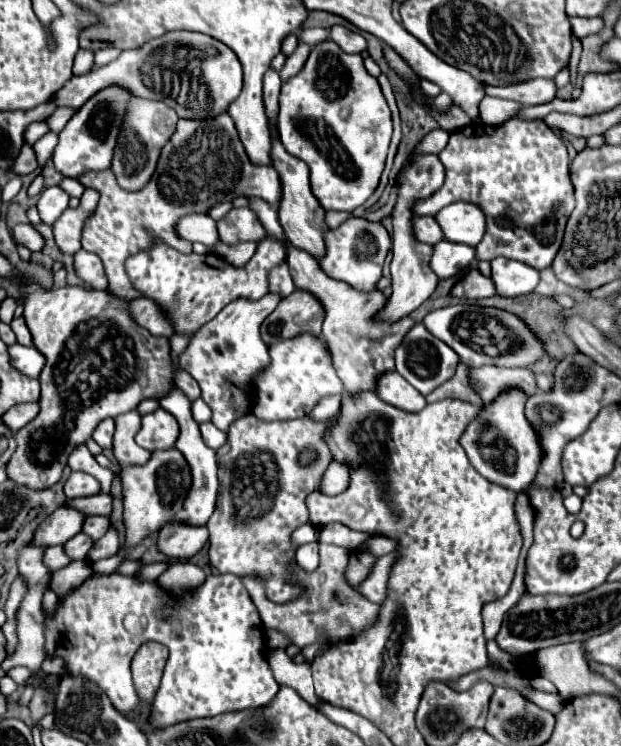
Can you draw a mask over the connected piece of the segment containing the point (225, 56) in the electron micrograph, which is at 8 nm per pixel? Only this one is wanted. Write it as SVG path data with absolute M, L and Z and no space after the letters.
M171 31L165 33L157 39L147 41L145 45L137 47L137 49L129 49L123 51L113 63L99 67L99 69L91 69L85 75L79 77L71 77L65 87L61 87L61 91L57 91L57 95L53 97L53 103L57 107L69 107L69 109L79 109L89 97L93 97L99 89L107 87L107 85L123 85L129 87L129 91L135 97L143 97L143 99L153 99L153 101L163 101L169 107L173 107L177 111L177 115L181 119L213 119L221 113L227 111L227 107L237 99L237 95L241 93L243 87L243 69L241 63L237 59L237 55L221 41L203 35L203 33L193 33L193 31Z

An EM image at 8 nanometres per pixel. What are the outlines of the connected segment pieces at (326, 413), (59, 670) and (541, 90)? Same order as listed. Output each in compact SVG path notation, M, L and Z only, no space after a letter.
M331 395L331 397L323 397L315 409L311 411L311 419L317 419L317 421L325 421L325 419L331 419L337 415L339 411L339 405L341 405L341 395Z
M46 657L42 663L42 669L47 674L62 676L66 673L63 659L59 659L59 657L56 657L55 659Z
M531 79L525 83L513 83L513 85L505 85L505 87L493 87L493 85L483 85L485 87L485 95L489 97L499 97L499 99L509 99L521 105L541 105L541 103L549 103L555 93L557 87L551 79Z

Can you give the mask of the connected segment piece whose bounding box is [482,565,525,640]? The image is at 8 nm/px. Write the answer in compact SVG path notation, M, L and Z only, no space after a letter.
M519 565L517 573L515 573L515 579L513 579L513 585L509 589L509 593L497 601L491 601L484 605L482 609L483 630L486 640L494 640L498 634L505 611L509 611L509 607L513 607L513 603L519 601L519 595L523 591L523 565Z

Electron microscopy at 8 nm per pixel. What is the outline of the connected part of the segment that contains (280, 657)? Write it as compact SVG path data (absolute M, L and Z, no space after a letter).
M273 649L267 653L269 667L279 685L293 687L307 703L319 703L321 699L315 695L312 685L311 664L295 664L284 649Z

